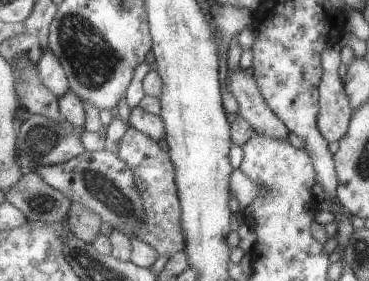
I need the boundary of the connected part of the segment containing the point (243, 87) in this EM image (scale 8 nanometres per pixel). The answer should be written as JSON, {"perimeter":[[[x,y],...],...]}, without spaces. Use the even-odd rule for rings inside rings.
{"perimeter":[[[239,65],[233,74],[230,74],[230,91],[238,102],[238,113],[249,124],[251,128],[255,130],[255,133],[269,138],[288,138],[290,130],[287,125],[271,110],[271,107],[265,102],[261,90],[259,90],[259,84],[255,80],[255,76],[248,75],[245,70]]]}

